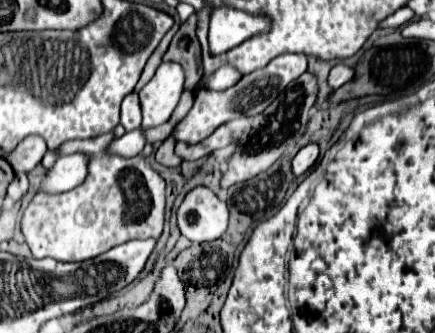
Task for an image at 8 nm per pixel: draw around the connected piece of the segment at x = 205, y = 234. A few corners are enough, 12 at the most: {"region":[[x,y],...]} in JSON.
{"region":[[194,188],[178,208],[192,242],[214,242],[228,228],[228,206]]}

